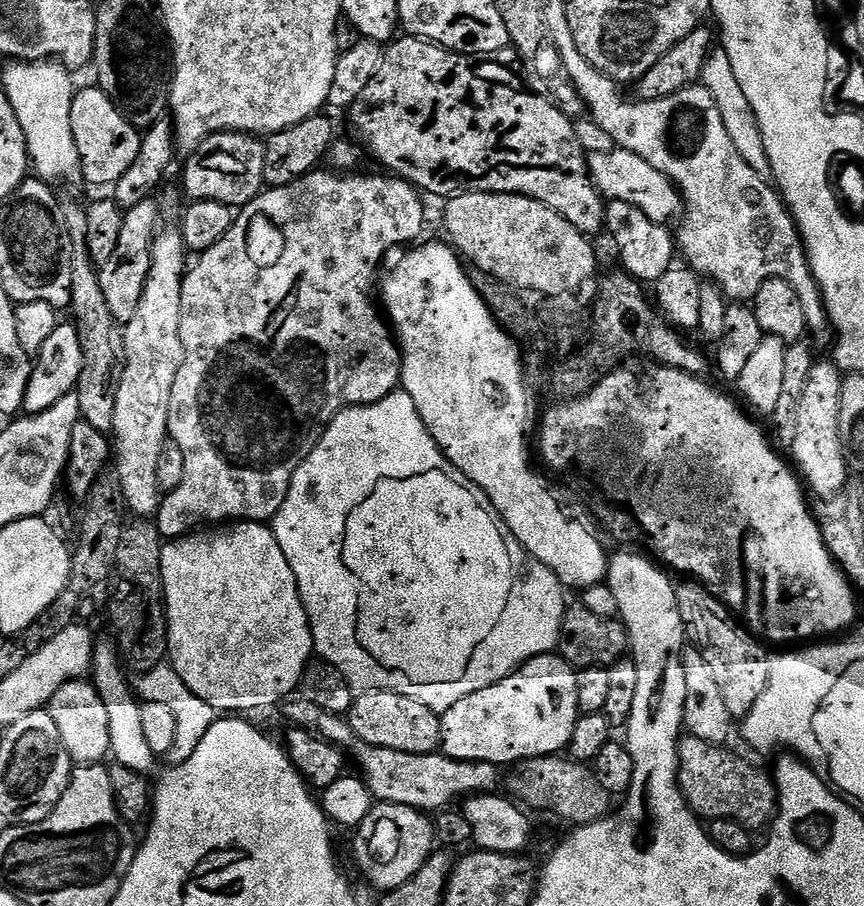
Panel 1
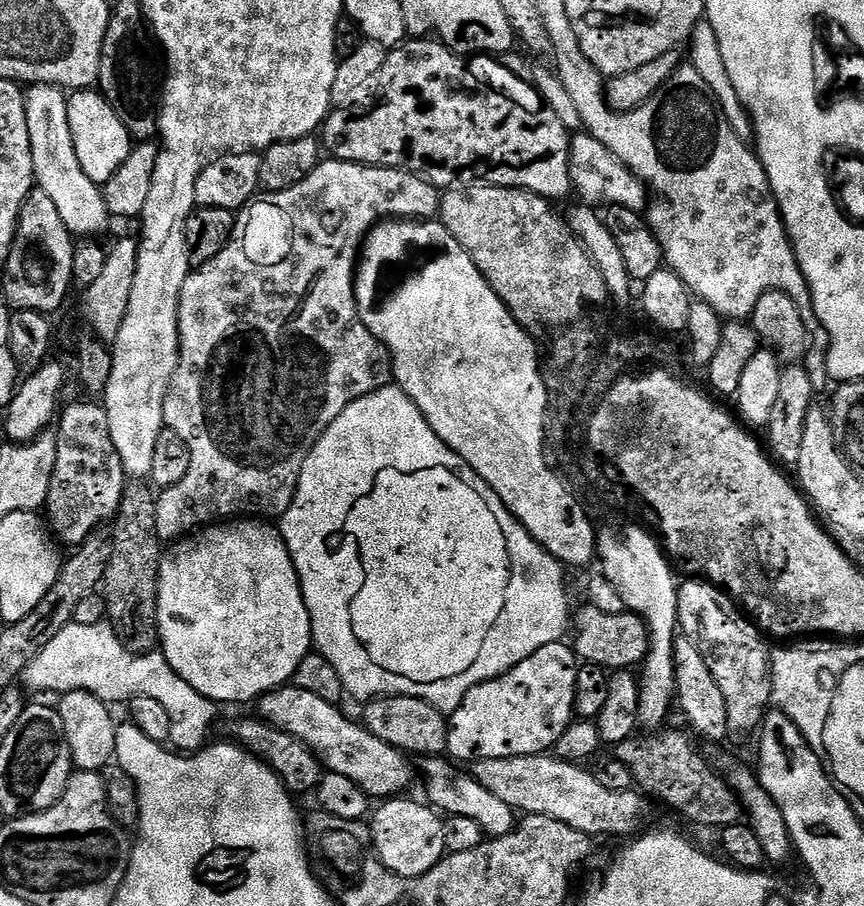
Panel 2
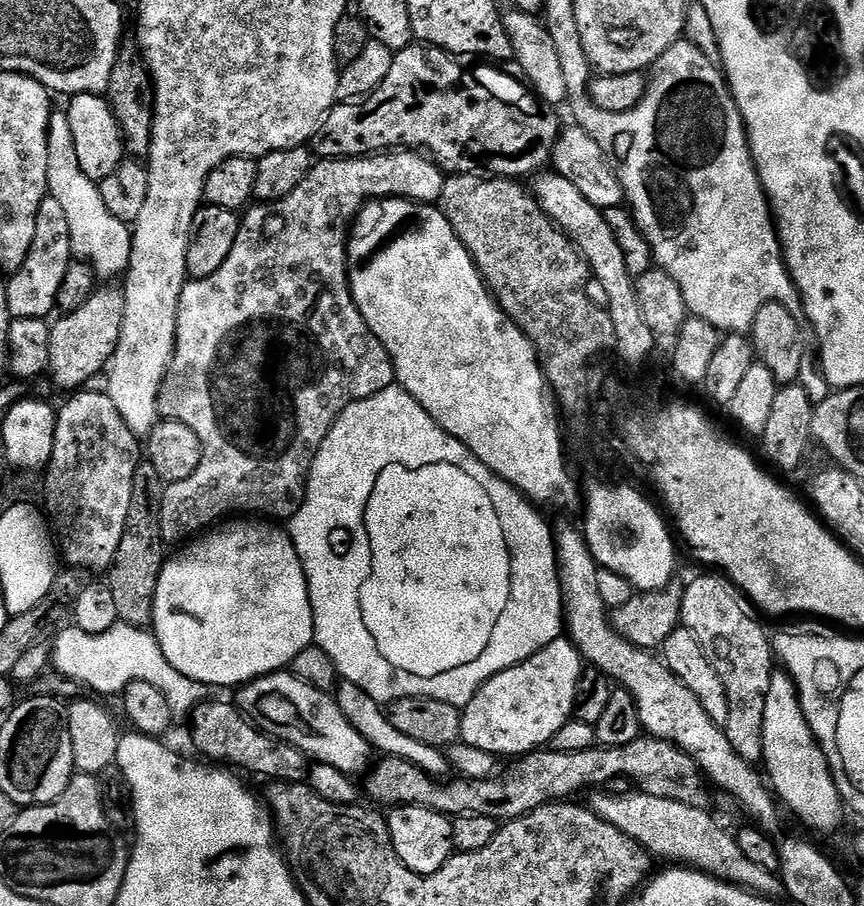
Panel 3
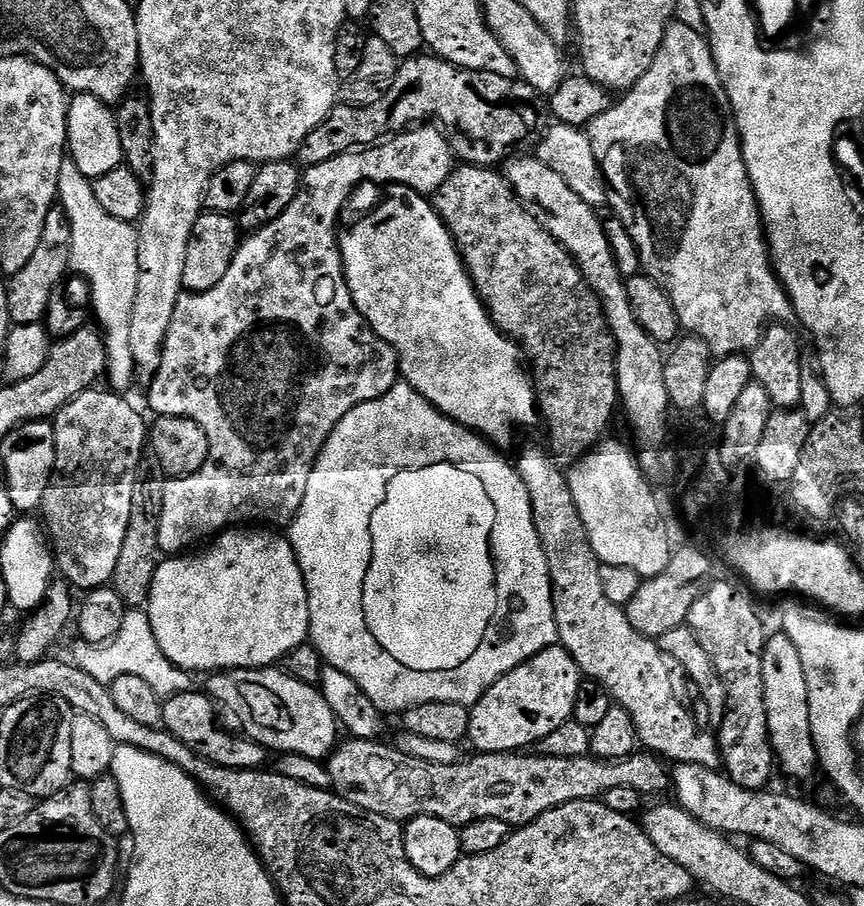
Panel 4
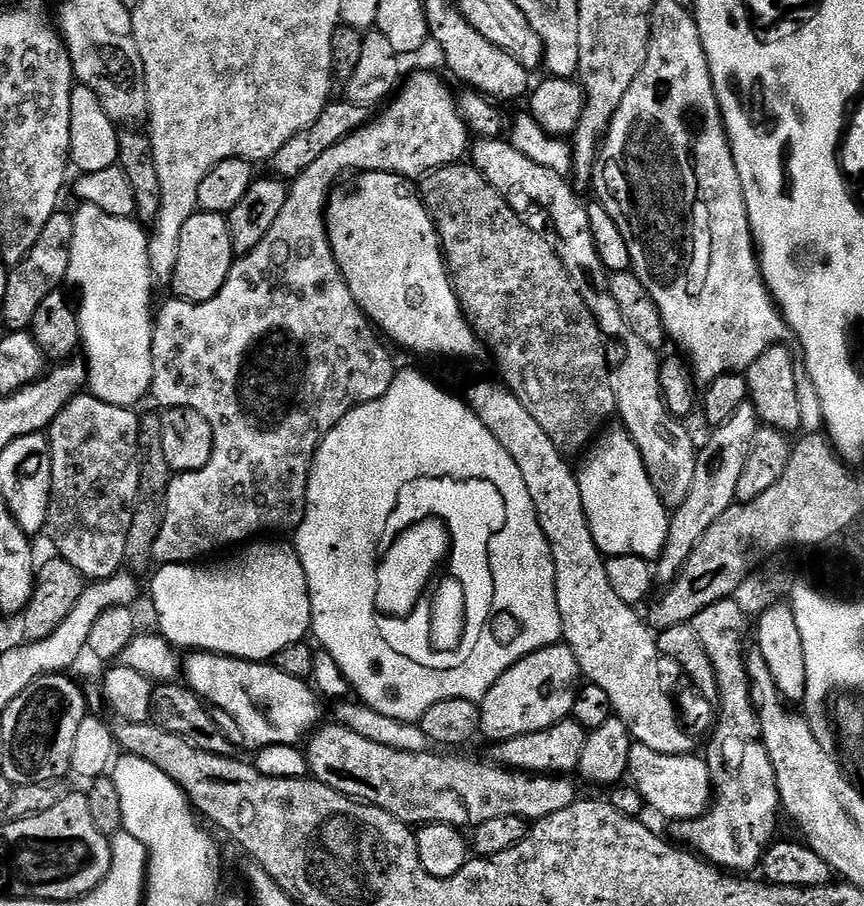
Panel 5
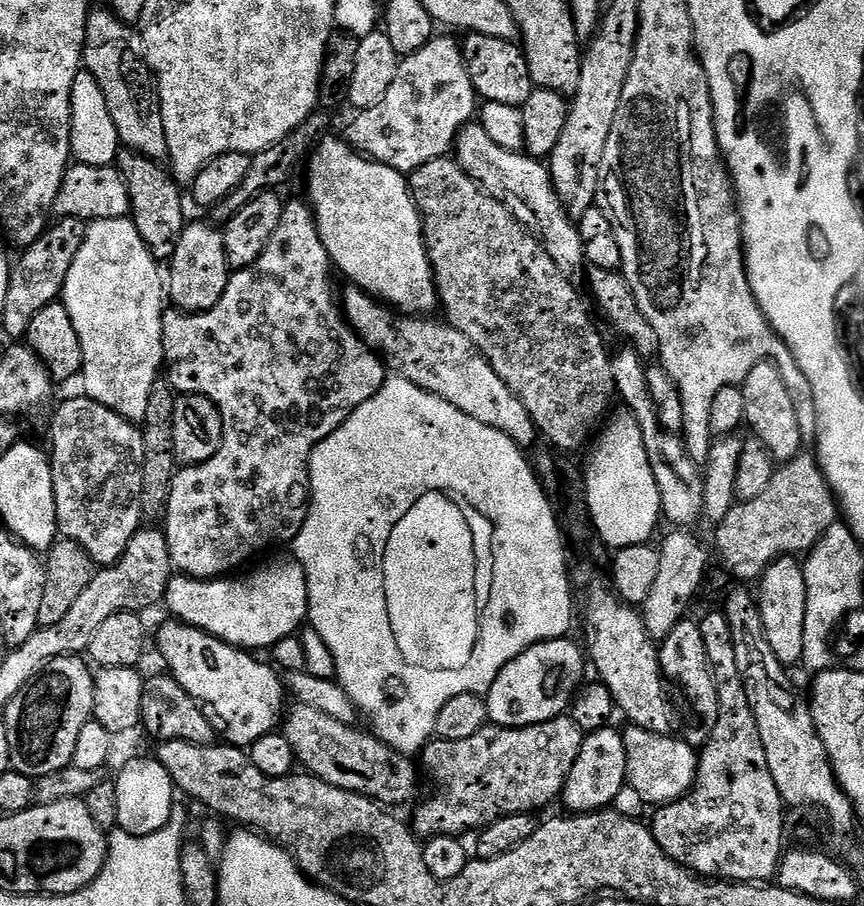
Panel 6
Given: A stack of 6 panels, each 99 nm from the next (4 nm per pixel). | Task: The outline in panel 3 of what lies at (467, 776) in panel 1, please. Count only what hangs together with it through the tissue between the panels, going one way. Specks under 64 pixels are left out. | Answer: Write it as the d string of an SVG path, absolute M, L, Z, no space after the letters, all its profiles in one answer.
M291 671L271 672L268 676L260 676L251 684L243 685L239 689L240 700L238 707L257 728L261 728L266 734L274 738L284 740L290 746L294 746L299 752L303 752L309 761L326 766L334 766L342 770L347 776L359 777L359 772L364 772L368 768L368 763L374 757L374 749L369 737L358 731L355 723L335 704L333 698L327 692L320 692L314 686L294 678Z

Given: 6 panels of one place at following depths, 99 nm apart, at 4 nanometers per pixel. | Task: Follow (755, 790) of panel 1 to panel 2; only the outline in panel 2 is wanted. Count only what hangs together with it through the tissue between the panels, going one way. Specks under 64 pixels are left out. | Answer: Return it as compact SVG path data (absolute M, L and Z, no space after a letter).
M657 731L655 734L637 735L631 740L615 745L615 759L626 762L634 774L639 791L647 794L653 801L661 800L668 808L673 808L680 816L685 816L692 824L701 824L704 828L719 830L739 824L742 820L740 799L734 794L734 790L728 785L723 775L716 773L716 768L700 753L700 748L684 732Z

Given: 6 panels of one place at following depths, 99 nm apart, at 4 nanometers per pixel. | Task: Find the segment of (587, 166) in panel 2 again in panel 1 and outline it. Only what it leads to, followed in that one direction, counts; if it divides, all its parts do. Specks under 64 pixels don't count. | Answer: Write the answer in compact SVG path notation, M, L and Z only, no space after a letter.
M614 146L606 154L591 153L588 156L588 173L605 201L630 202L630 206L638 206L638 210L642 210L650 222L668 226L675 216L677 219L681 215L682 197L675 182L666 178L662 170L654 170L646 158L638 158L638 154L630 150Z

